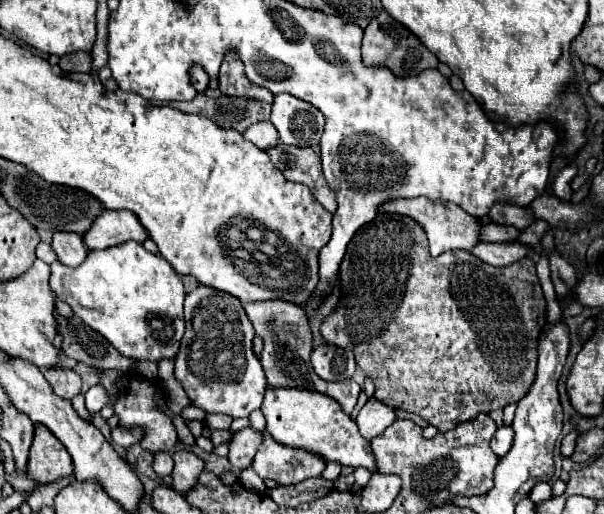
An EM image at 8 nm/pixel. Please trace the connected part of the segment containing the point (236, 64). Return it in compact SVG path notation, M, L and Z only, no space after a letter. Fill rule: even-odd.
M228 51L222 67L220 67L220 91L224 95L236 95L236 97L250 97L250 99L260 99L272 103L272 93L264 87L254 85L246 73L244 73L244 63L238 57L236 51Z

